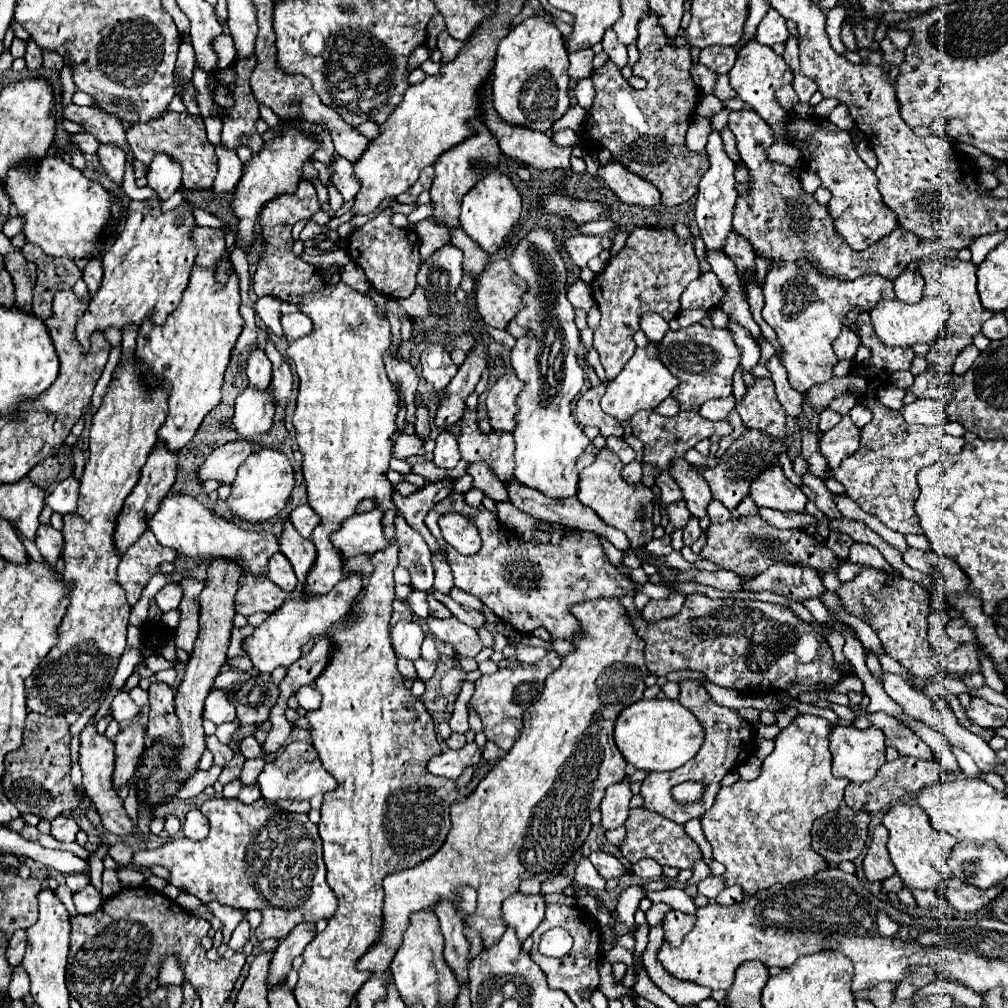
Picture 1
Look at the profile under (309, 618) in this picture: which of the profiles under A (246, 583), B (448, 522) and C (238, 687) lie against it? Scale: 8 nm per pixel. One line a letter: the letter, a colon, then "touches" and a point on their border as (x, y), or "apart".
A: touches (281, 606)
B: apart
C: touches (261, 671)

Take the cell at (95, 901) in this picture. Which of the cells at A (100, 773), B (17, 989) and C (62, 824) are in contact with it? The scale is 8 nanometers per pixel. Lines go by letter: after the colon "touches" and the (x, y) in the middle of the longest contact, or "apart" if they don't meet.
A: apart
B: apart
C: apart

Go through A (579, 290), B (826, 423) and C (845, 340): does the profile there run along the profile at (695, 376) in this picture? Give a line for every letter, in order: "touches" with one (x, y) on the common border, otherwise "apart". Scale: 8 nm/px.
A: apart
B: apart
C: apart

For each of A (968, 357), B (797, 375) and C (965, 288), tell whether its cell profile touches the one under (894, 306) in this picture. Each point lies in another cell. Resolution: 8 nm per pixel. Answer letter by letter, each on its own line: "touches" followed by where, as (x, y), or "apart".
A: apart
B: touches (879, 301)
C: touches (945, 324)

